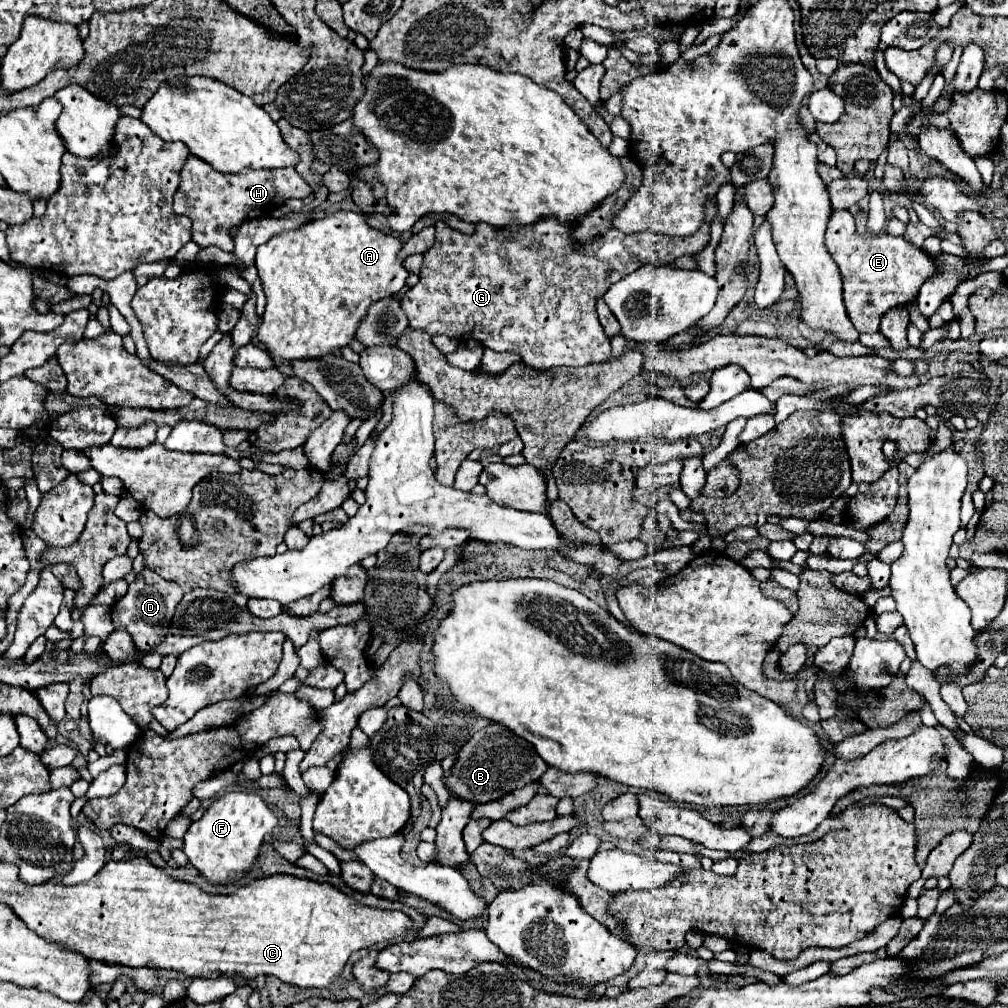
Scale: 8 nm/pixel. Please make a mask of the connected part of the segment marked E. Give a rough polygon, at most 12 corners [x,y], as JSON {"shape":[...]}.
{"shape":[[849,211],[825,243],[847,315],[877,333],[935,273],[903,237],[859,237]]}

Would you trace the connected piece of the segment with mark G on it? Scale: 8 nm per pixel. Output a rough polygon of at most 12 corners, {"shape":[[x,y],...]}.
{"shape":[[439,221],[413,329],[535,369],[611,357],[611,283],[709,241]]}

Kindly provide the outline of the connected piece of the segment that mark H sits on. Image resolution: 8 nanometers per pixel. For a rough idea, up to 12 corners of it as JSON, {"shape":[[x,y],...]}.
{"shape":[[189,155],[173,211],[193,241],[233,251],[229,229],[311,187],[295,167],[221,175]]}

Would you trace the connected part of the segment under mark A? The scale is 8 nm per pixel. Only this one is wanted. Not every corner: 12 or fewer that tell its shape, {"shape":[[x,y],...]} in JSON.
{"shape":[[335,211],[257,247],[273,361],[349,345],[409,271]]}

